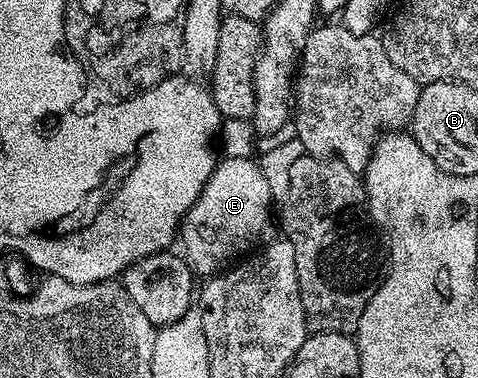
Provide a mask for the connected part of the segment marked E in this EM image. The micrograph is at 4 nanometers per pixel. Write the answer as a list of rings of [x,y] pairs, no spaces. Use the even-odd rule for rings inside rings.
[[[220,158],[205,189],[183,216],[181,243],[183,239],[182,250],[187,262],[200,276],[203,274],[203,277],[207,277],[224,270],[244,253],[258,248],[272,234],[271,206],[273,200],[265,181],[265,173],[261,173],[254,158]]]

